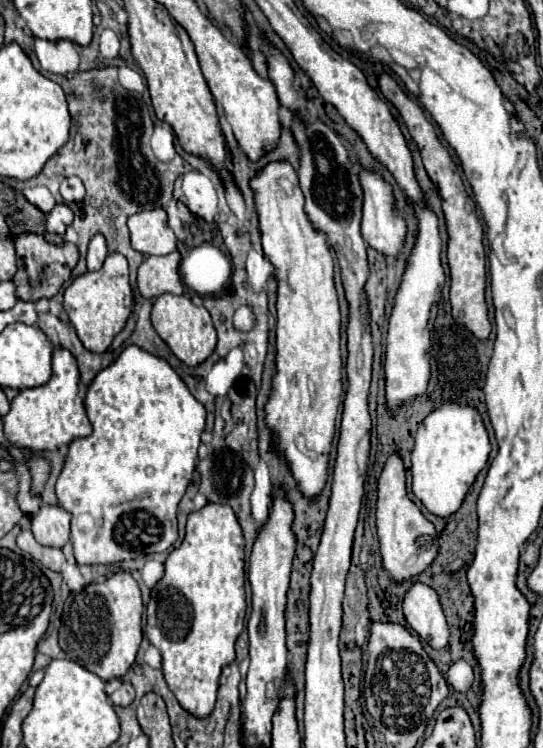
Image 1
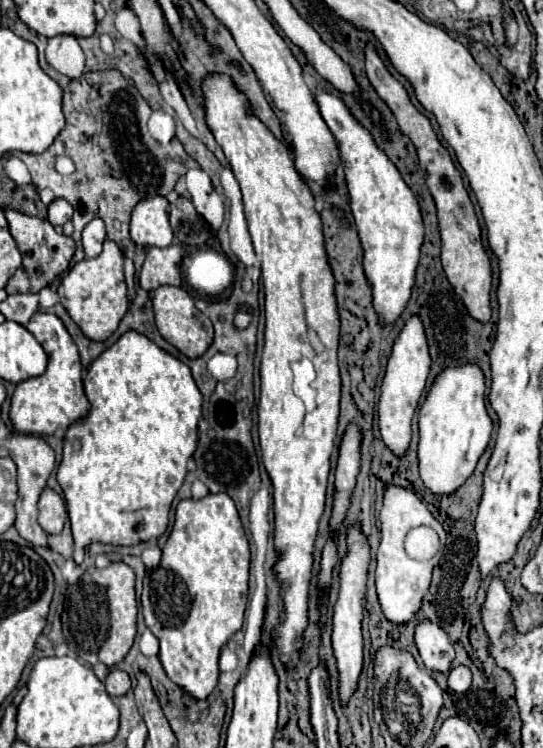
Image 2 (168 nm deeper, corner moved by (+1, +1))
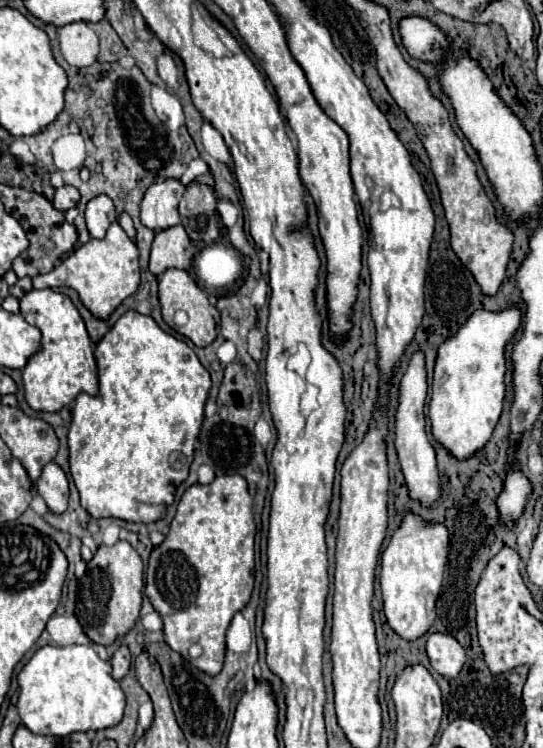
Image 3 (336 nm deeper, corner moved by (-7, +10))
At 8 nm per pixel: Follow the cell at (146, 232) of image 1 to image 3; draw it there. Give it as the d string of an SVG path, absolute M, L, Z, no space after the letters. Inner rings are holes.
M177 179L153 183L141 201L141 223L153 231L179 225L179 193L183 193L183 185Z

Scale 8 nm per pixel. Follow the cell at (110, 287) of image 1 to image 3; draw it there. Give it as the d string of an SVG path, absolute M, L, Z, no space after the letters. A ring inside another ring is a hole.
M111 223L107 229L105 239L91 239L83 247L75 249L65 261L61 261L51 273L39 275L33 279L35 289L45 287L71 287L77 291L81 303L97 317L107 321L111 313L127 299L127 295L133 295L139 287L139 251L135 243L127 237L127 233L119 227L119 223Z

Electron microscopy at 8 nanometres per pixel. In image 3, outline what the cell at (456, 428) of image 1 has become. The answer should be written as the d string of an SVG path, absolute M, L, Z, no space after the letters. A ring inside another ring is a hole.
M515 307L499 313L479 309L479 313L473 313L455 337L439 347L429 403L431 433L437 443L459 461L473 457L493 435L505 397L505 345L517 331L519 323L521 313Z

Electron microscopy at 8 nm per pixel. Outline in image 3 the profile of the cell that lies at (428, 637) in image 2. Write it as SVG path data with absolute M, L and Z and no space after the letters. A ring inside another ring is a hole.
M429 633L427 655L431 667L445 677L457 677L465 663L465 649L449 633Z

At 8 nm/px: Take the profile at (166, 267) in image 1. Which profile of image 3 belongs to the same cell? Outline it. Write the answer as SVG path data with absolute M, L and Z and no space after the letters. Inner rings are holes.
M175 225L171 229L155 233L149 271L159 277L167 269L191 269L191 257L195 255L195 245L185 233L183 225Z

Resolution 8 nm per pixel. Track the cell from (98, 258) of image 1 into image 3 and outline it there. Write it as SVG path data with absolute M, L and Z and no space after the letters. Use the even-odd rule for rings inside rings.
M99 195L99 197L91 199L87 203L85 219L87 219L87 229L89 229L91 237L103 239L107 229L109 229L109 225L113 221L117 221L117 213L115 213L113 201L107 195Z

